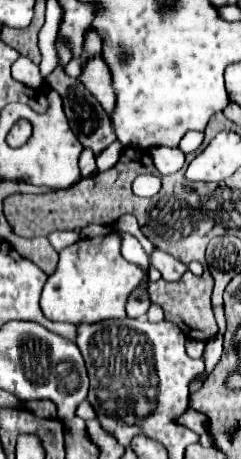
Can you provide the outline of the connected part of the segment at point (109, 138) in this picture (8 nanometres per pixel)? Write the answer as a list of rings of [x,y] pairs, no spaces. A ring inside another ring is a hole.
[[[56,41],[56,47],[58,47],[58,55],[60,55],[60,65],[58,65],[48,77],[44,77],[44,81],[46,81],[46,85],[48,85],[50,89],[56,89],[56,91],[60,93],[60,97],[62,97],[62,101],[64,101],[64,113],[66,113],[70,125],[72,125],[72,131],[76,133],[78,141],[82,143],[82,147],[92,149],[94,155],[98,155],[98,153],[102,153],[110,143],[116,141],[114,129],[112,129],[112,125],[110,125],[110,121],[108,121],[108,115],[106,115],[104,109],[100,107],[100,103],[94,101],[92,95],[90,95],[76,79],[64,75],[62,65],[66,65],[66,63],[72,59],[68,47],[66,47],[62,41]]]

